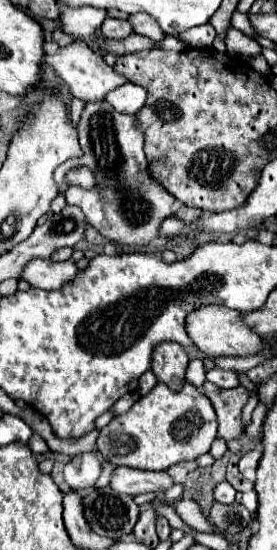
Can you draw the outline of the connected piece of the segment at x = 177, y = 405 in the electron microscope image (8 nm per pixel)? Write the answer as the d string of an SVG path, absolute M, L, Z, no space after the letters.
M156 384L146 396L134 402L134 406L126 414L116 416L106 428L100 430L96 448L104 456L104 460L108 460L114 466L128 466L138 470L166 470L172 464L180 464L184 460L196 460L200 454L210 450L214 440L216 440L216 414L208 398L196 386L186 384L180 392L174 392L164 384Z

